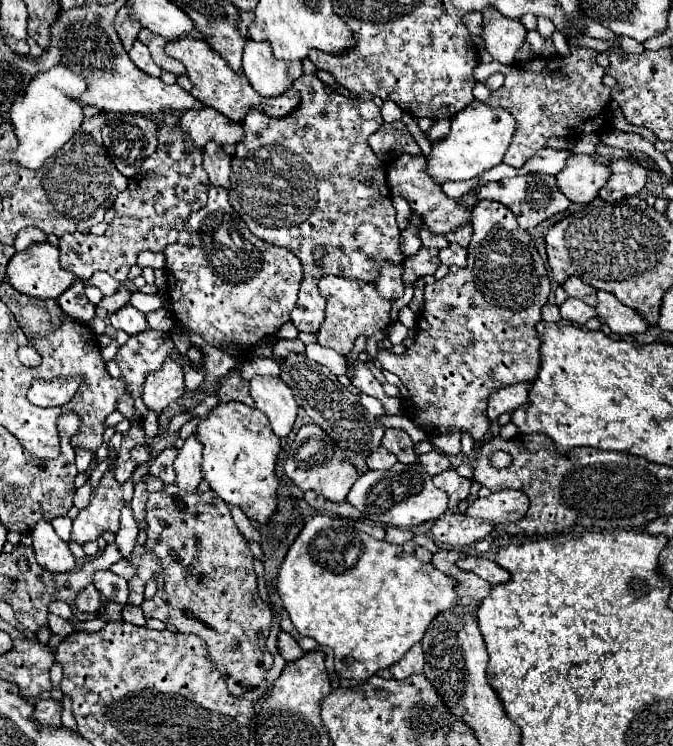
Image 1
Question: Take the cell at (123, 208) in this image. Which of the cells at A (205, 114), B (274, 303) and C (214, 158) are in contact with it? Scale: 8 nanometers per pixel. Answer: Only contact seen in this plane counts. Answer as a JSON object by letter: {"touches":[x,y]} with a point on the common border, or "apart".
{"A":{"touches":[187,135]},"B":{"touches":[187,219]},"C":{"touches":[203,167]}}

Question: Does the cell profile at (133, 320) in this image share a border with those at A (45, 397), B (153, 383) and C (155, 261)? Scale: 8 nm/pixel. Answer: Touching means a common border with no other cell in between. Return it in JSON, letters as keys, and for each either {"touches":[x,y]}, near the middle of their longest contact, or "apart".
{"A":"apart","B":"apart","C":"apart"}

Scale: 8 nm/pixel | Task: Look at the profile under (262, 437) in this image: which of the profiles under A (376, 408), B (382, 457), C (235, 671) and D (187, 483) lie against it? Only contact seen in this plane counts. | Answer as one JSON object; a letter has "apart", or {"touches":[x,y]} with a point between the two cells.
{"A":"apart","B":"apart","C":{"touches":[220,497]},"D":{"touches":[201,455]}}

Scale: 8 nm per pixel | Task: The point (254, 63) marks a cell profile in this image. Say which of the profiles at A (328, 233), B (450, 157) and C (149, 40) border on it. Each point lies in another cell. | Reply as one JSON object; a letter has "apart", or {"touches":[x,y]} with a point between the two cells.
{"A":{"touches":[296,79]},"B":"apart","C":"apart"}

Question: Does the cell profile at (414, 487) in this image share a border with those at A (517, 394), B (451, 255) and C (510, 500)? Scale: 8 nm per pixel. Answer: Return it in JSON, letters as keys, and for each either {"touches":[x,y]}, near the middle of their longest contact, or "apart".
{"A":"apart","B":"apart","C":"apart"}

